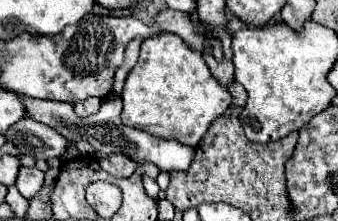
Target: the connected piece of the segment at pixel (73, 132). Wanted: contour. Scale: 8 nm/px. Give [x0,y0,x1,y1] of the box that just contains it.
[18,95,194,171]

